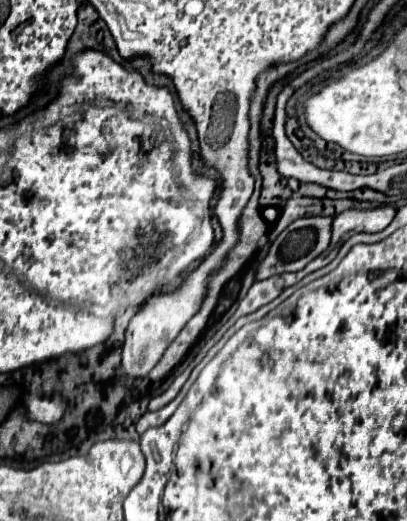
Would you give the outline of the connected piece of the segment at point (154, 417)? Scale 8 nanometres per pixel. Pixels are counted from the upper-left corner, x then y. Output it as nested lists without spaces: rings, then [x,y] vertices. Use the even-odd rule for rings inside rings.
[[[190,374],[190,378],[188,378],[188,382],[184,384],[184,388],[180,390],[180,394],[170,402],[170,404],[166,404],[164,408],[160,408],[160,410],[156,410],[156,412],[146,412],[140,420],[138,420],[138,424],[136,424],[136,430],[138,430],[138,434],[144,434],[144,430],[148,430],[148,428],[152,428],[152,426],[160,426],[160,424],[164,424],[172,414],[174,414],[174,410],[178,408],[178,404],[182,402],[182,398],[186,396],[186,390],[190,388],[190,384],[196,380],[196,376],[198,374]]]

